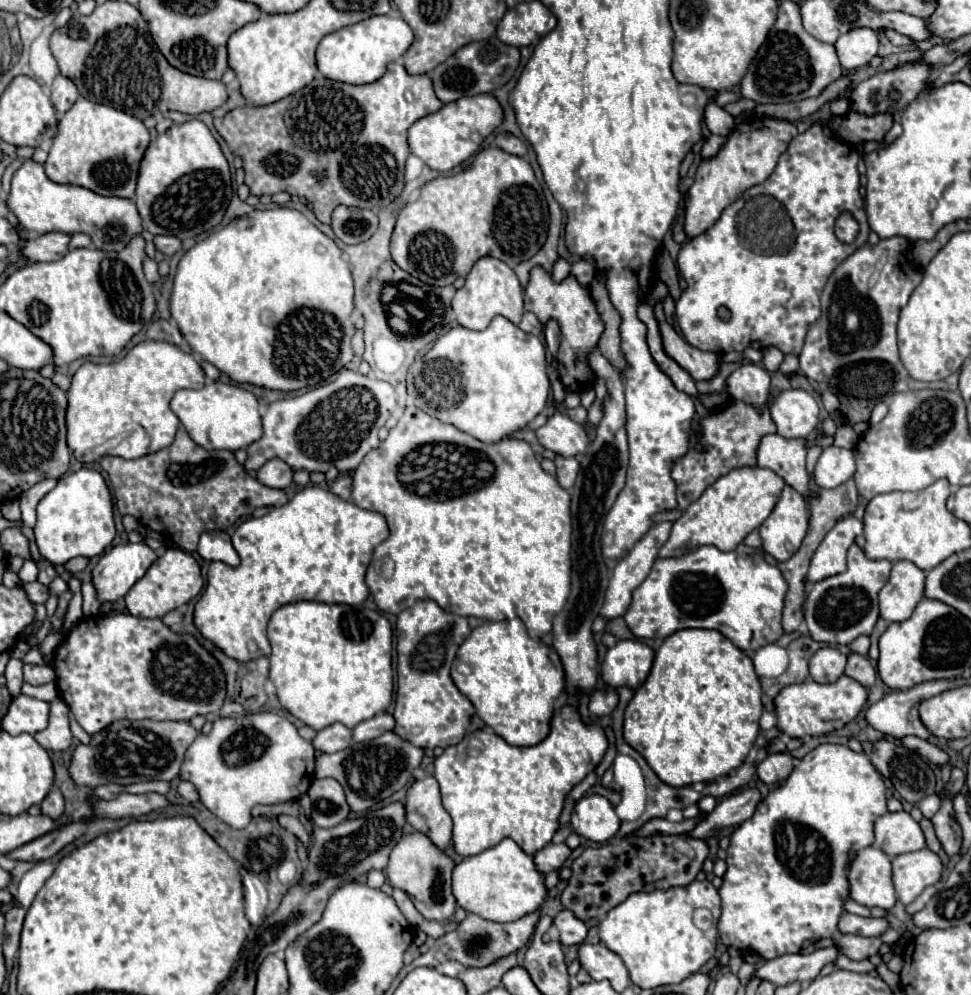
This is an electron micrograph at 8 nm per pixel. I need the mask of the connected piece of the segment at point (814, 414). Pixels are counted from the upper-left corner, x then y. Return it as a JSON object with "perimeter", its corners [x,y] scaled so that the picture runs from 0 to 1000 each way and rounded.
{"perimeter":[[[812,391],[797,397],[793,417],[805,439],[832,439],[842,427],[842,405],[828,391]]]}

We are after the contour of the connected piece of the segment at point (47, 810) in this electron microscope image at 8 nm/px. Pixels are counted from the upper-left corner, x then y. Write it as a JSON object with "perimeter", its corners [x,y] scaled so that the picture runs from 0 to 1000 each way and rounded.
{"perimeter":[[[56,791],[56,793],[47,799],[47,803],[41,807],[41,815],[43,815],[43,819],[47,819],[47,821],[51,821],[51,823],[64,821],[64,817],[66,817],[66,801],[64,801],[62,793]]]}

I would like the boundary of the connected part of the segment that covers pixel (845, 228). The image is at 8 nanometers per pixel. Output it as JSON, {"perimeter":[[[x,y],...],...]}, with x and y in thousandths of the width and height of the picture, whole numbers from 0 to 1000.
{"perimeter":[[[867,214],[861,220],[861,238],[869,244],[877,244],[882,240],[882,220],[875,214]]]}

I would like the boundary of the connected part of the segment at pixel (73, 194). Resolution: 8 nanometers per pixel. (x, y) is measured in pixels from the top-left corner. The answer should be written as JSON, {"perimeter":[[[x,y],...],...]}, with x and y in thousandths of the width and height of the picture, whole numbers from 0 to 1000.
{"perimeter":[[[25,160],[23,168],[14,174],[6,204],[25,230],[39,236],[54,232],[87,234],[103,252],[126,252],[134,244],[134,240],[144,236],[148,230],[144,214],[134,200],[99,196],[97,192],[80,186],[60,186],[51,182],[45,174],[45,168],[33,160]]]}

